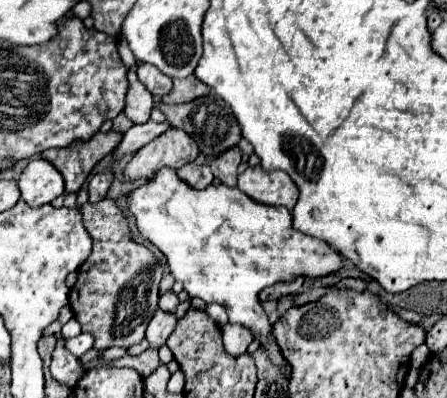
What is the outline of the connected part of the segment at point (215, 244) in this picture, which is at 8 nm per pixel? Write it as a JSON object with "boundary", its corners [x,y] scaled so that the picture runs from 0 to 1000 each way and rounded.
{"boundary":[[[376,420],[358,425],[345,450],[336,450],[327,465],[318,465],[313,475],[286,490],[286,525],[304,545],[313,585],[371,641],[380,686],[394,696],[394,706],[412,711],[412,726],[421,731],[421,741],[447,746],[456,761],[501,766],[510,781],[515,812],[537,812],[555,822],[568,837],[568,847],[582,857],[582,867],[595,877],[604,907],[631,932],[631,917],[640,912],[640,902],[617,872],[604,812],[577,756],[577,736],[591,721],[604,721],[631,706],[653,706],[662,696],[716,701],[716,696],[756,686],[765,676],[765,641],[752,626],[743,641],[743,621],[729,606],[662,580],[653,570],[653,540],[640,520],[573,510],[555,490],[546,490],[532,470],[465,465],[461,475],[438,480],[416,460],[407,460],[394,430]]]}

